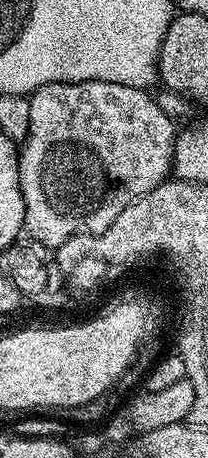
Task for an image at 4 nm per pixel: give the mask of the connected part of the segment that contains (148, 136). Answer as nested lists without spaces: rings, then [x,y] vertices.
[[[86,80],[85,82],[53,82],[41,86],[29,97],[29,134],[22,141],[19,153],[19,181],[21,182],[21,194],[25,202],[25,218],[23,226],[26,235],[32,240],[47,245],[48,248],[58,249],[69,238],[86,234],[98,234],[104,232],[108,226],[125,210],[125,206],[139,196],[149,194],[157,185],[172,175],[171,155],[175,149],[175,137],[177,135],[176,121],[161,110],[158,99],[150,91],[134,88],[133,86],[121,86],[117,82],[101,82],[100,80]]]

